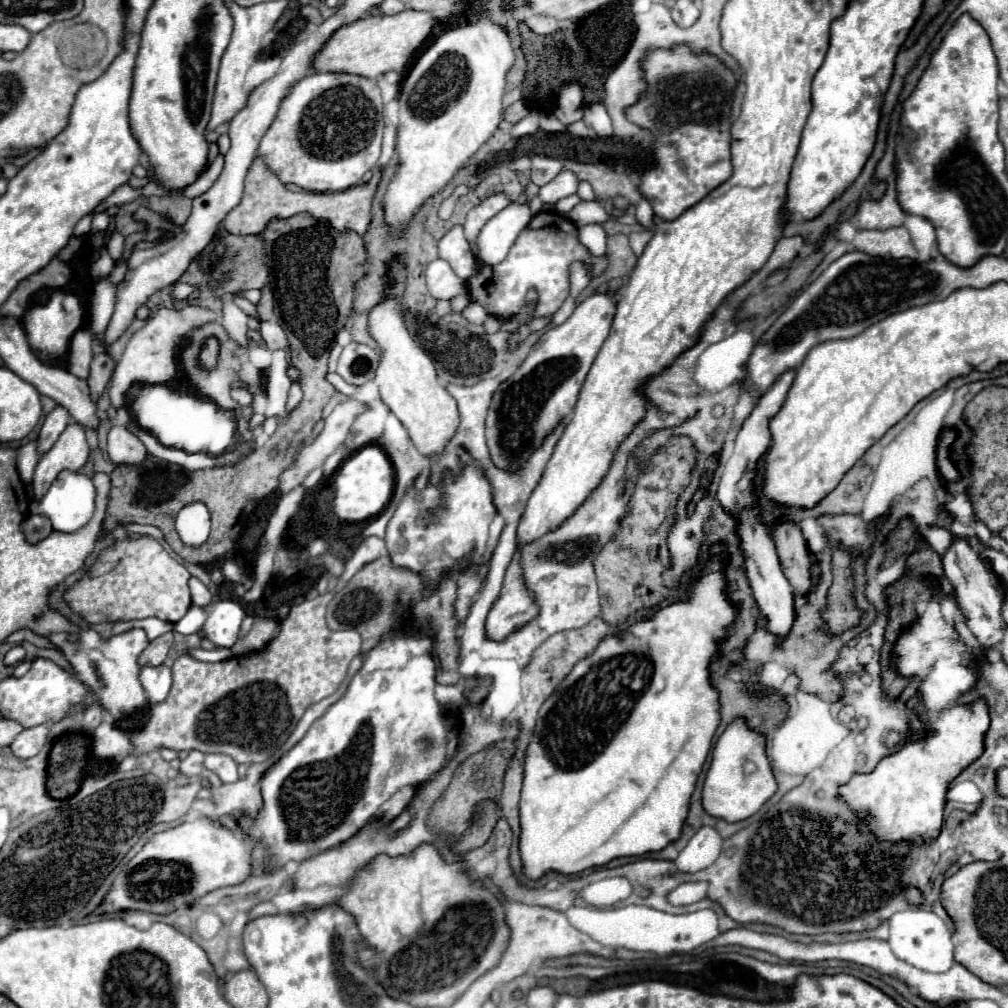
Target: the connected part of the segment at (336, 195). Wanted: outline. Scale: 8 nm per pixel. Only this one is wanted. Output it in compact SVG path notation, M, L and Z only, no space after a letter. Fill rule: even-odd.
M256 156L246 174L244 196L242 196L240 204L226 214L226 218L222 220L222 226L230 234L260 234L274 218L290 218L294 214L308 212L314 218L328 220L332 224L332 228L336 228L340 232L356 230L358 234L364 234L370 224L370 204L372 204L372 196L376 192L380 178L382 178L380 170L374 170L374 174L368 182L352 186L342 192L290 192L278 180L278 176L266 166L266 162L260 156Z

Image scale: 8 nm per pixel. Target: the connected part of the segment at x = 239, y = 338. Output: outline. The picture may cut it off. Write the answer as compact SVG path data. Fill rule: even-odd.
M224 294L220 300L222 300L222 306L224 306L222 324L224 324L224 328L230 332L232 340L236 340L236 342L242 346L242 348L238 350L238 354L242 354L244 348L248 348L248 336L246 336L248 316L234 304L232 294Z

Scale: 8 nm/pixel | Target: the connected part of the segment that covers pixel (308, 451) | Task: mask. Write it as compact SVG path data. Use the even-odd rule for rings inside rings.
M356 400L340 402L340 404L324 418L324 428L322 428L322 432L320 432L310 444L306 444L304 448L300 448L298 454L294 456L294 462L292 462L286 470L282 470L278 490L280 490L282 494L286 494L286 492L290 492L290 490L302 486L304 478L308 476L308 472L312 472L314 468L320 468L320 466L326 462L326 458L328 458L336 448L340 448L340 446L344 444L344 440L346 440L346 436L348 436L348 430L350 430L350 426L352 426L352 422L354 422L354 418L356 418L360 412L364 412L364 410L366 410L366 406L364 406L362 402L356 402Z

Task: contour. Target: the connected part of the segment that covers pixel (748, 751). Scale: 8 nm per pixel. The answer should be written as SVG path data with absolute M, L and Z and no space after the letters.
M742 718L732 722L718 738L702 790L702 804L710 816L724 818L728 822L740 822L754 816L772 798L776 792L776 780L764 746L764 738L752 732Z

